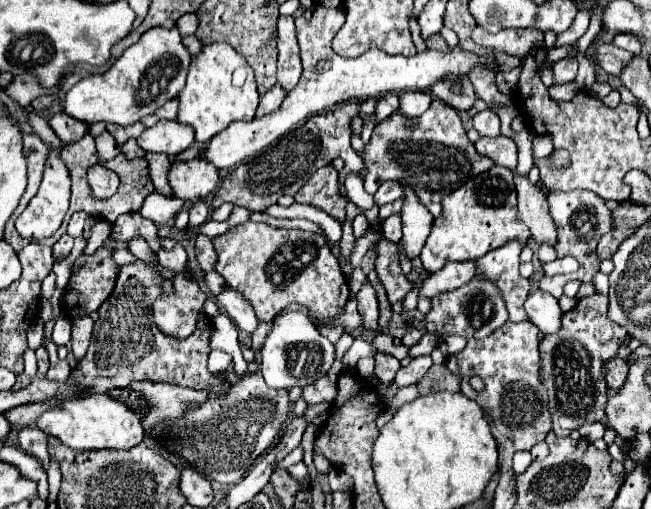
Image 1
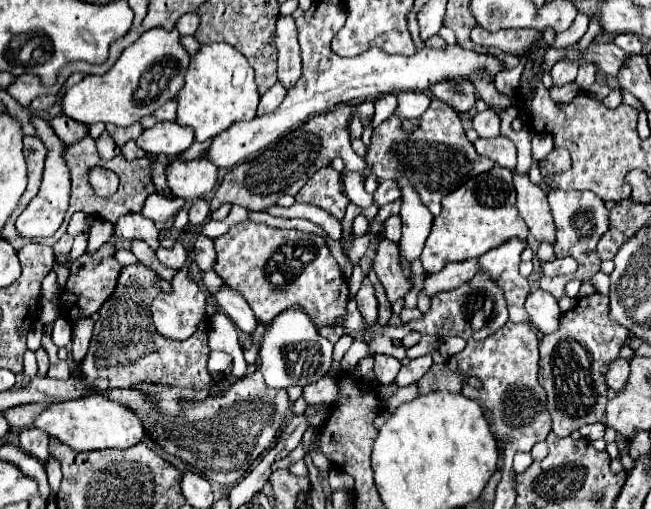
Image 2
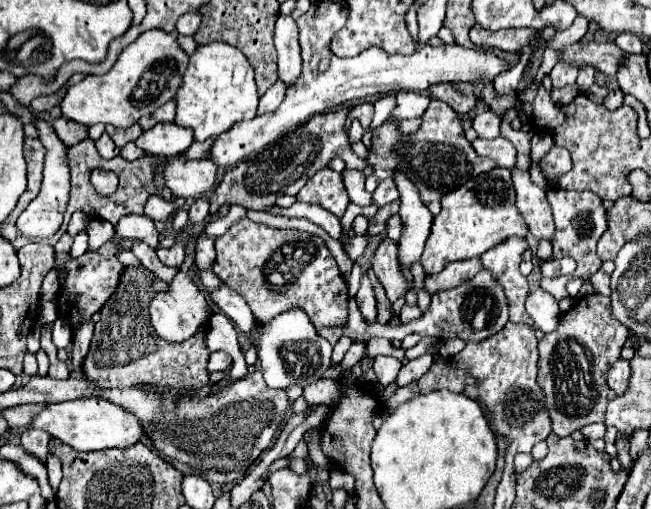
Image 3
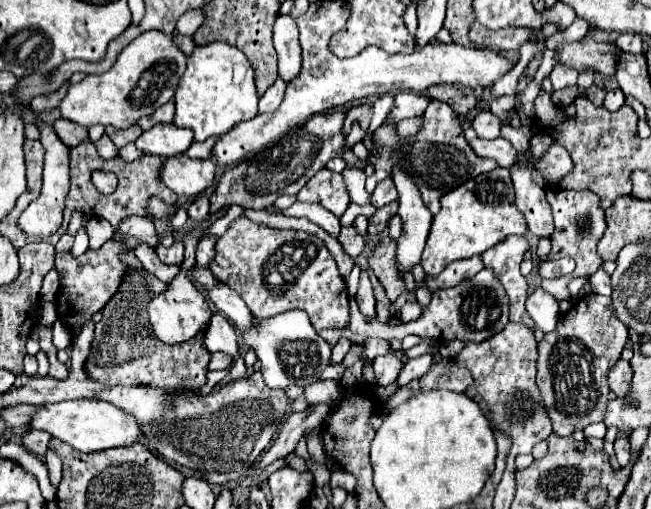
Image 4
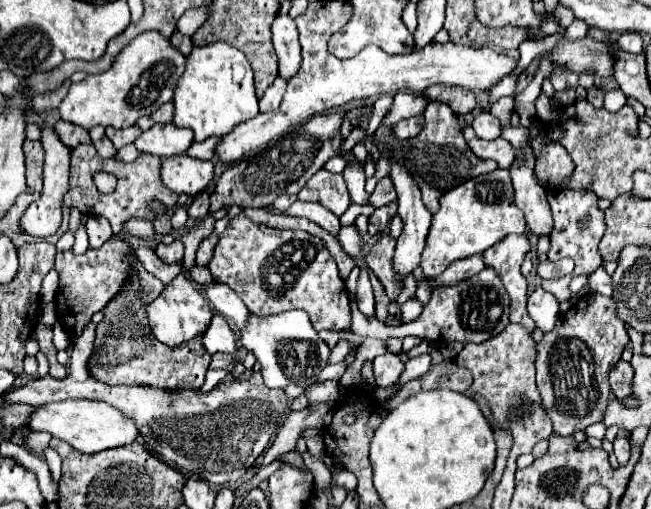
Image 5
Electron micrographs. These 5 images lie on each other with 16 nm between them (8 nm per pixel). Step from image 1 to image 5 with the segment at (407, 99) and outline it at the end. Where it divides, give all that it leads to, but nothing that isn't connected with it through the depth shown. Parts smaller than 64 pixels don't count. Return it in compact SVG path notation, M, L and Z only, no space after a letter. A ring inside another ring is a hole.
M398 92L394 96L394 104L388 112L388 116L384 118L382 124L396 124L404 118L412 118L412 116L420 116L428 106L428 100L422 94L414 94L414 92Z

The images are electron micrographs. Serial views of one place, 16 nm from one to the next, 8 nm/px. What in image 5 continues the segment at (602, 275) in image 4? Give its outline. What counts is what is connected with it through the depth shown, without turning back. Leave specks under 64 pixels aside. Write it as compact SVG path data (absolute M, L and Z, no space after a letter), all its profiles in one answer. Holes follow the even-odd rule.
M600 266L596 272L592 273L588 277L588 285L591 293L609 297L611 297L613 294L611 277L604 270L603 266Z

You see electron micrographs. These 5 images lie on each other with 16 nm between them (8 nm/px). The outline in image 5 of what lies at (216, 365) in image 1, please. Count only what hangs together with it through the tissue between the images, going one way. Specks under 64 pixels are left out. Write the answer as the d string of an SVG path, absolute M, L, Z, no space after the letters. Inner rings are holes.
M215 353L212 355L212 359L209 368L212 369L227 369L230 362L233 360L233 356L225 353Z

